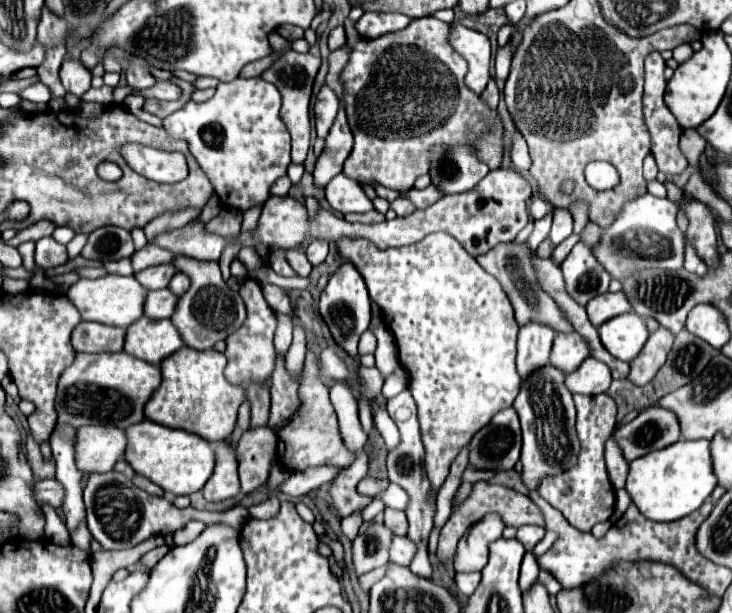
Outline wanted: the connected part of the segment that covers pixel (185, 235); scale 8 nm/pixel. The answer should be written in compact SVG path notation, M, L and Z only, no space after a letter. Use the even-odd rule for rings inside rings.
M195 223L195 225L183 227L183 229L171 231L167 235L161 235L157 239L157 245L165 247L177 255L183 253L183 255L195 257L195 259L217 261L225 247L225 239L219 235L207 233L201 223Z

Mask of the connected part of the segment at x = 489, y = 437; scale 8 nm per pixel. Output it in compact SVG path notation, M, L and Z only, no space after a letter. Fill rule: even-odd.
M513 407L499 411L469 443L469 463L477 469L513 469L521 453L521 427Z

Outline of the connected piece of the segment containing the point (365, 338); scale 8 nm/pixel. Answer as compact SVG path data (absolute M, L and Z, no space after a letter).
M365 331L361 335L361 341L359 341L359 355L365 355L365 353L375 353L375 335L371 331Z

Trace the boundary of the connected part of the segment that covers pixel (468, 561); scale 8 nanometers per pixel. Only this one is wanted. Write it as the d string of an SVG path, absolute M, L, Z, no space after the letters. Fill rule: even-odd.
M497 513L485 515L457 545L453 567L457 573L481 571L487 565L487 547L491 541L499 539L505 529L503 519Z

